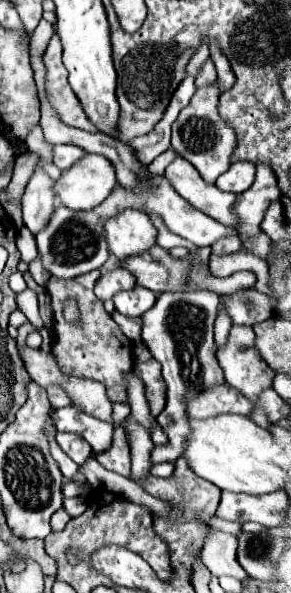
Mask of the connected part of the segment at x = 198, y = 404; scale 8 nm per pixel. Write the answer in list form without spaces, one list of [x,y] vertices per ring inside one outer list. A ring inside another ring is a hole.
[[[228,384],[214,386],[212,390],[204,390],[188,404],[188,416],[200,420],[214,418],[218,414],[228,414],[228,412],[250,416],[252,410],[254,410],[252,402]]]

